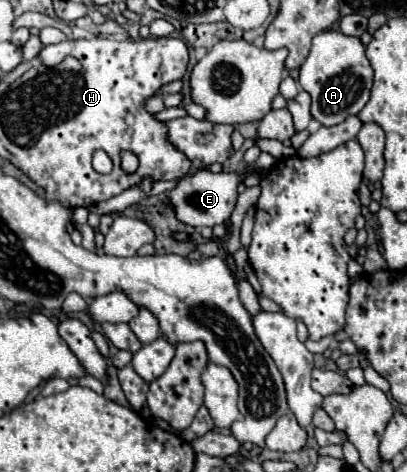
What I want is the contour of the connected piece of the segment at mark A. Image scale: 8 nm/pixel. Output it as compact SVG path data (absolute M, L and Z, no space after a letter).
M330 29L330 31L318 33L312 39L310 55L306 57L306 61L300 67L300 85L312 97L312 117L318 119L322 125L326 125L326 127L338 125L348 115L358 115L364 109L366 101L370 99L372 83L374 83L374 69L370 67L368 57L366 57L366 47L362 45L362 41L358 37L350 37L350 35L344 35L342 31Z

